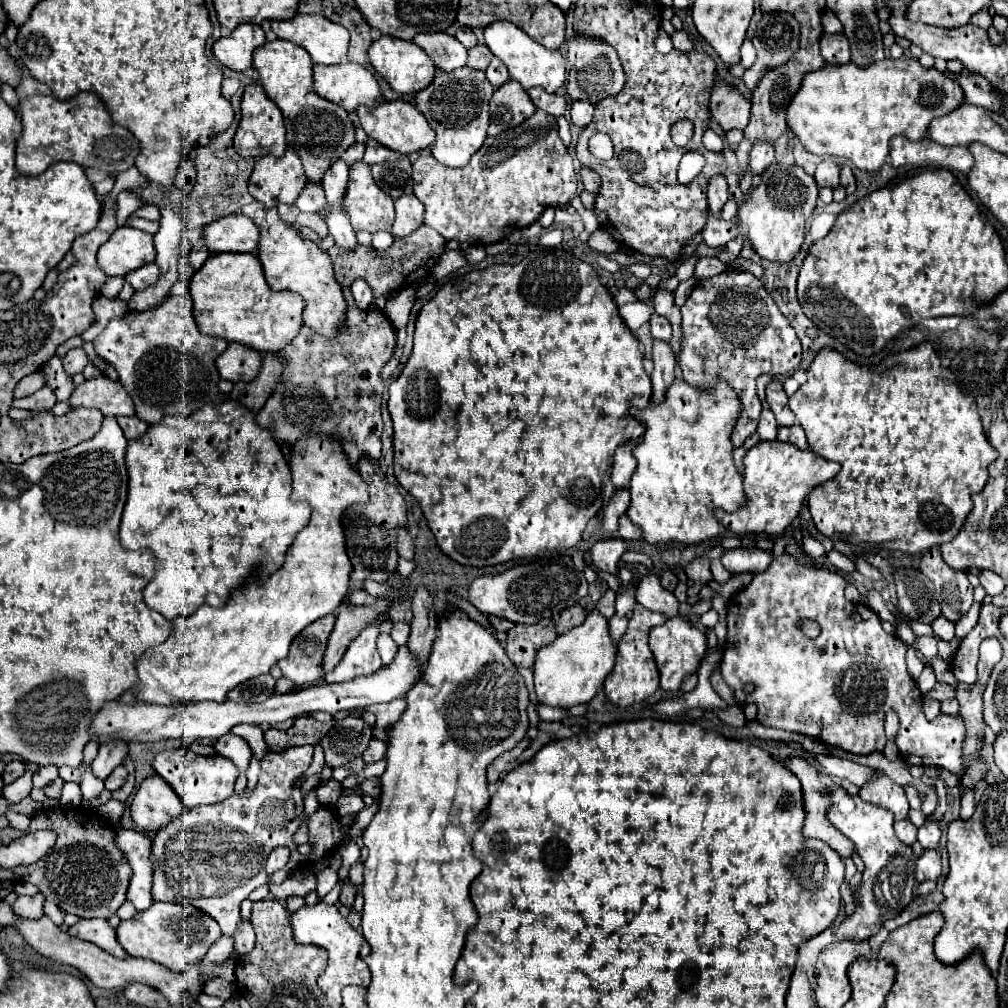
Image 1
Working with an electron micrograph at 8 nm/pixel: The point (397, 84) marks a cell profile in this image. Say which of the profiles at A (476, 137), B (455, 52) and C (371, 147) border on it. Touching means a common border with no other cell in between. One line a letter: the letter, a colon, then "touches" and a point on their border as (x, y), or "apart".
A: touches (428, 84)
B: touches (425, 52)
C: apart

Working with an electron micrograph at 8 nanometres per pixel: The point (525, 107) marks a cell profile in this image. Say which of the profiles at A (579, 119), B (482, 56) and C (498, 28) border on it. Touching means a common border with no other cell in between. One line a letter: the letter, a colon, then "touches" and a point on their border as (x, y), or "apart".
A: apart
B: apart
C: touches (519, 83)

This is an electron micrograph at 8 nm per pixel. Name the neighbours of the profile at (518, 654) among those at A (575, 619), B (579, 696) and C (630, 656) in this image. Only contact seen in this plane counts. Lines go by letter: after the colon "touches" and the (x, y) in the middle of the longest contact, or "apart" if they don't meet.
A: touches (555, 627)
B: touches (540, 649)
C: apart

